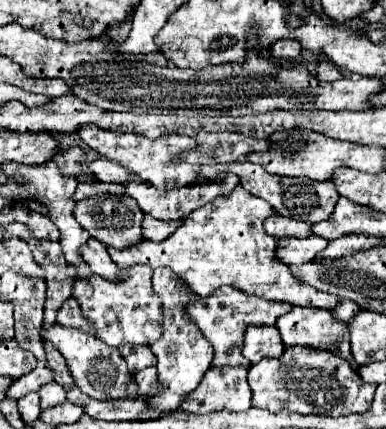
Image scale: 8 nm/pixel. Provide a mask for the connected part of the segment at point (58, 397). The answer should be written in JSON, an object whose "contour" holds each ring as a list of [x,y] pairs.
{"contour":[[[49,383],[49,385],[41,387],[37,393],[41,397],[41,409],[51,409],[51,407],[67,401],[65,389],[59,383]]]}

